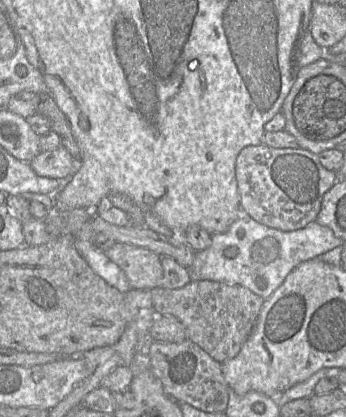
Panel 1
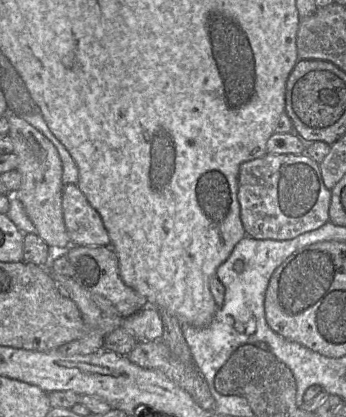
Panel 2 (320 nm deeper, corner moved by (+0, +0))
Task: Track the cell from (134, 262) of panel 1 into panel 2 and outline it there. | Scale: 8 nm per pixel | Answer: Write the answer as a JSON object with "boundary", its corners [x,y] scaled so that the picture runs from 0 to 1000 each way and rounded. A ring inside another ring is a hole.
{"boundary":[[[205,590],[191,614],[211,640],[211,671],[240,693],[315,719],[355,763],[428,731],[416,710],[353,674],[338,614],[318,590]]]}

